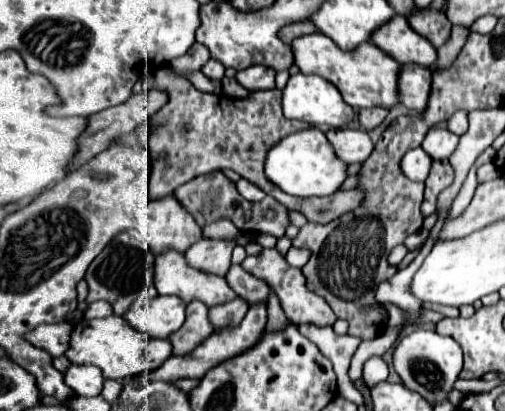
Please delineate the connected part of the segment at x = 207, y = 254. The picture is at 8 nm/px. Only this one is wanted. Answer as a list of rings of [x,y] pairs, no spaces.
[[[200,238],[188,252],[186,262],[188,266],[216,276],[226,276],[230,268],[230,256],[232,256],[234,242],[218,242]]]

